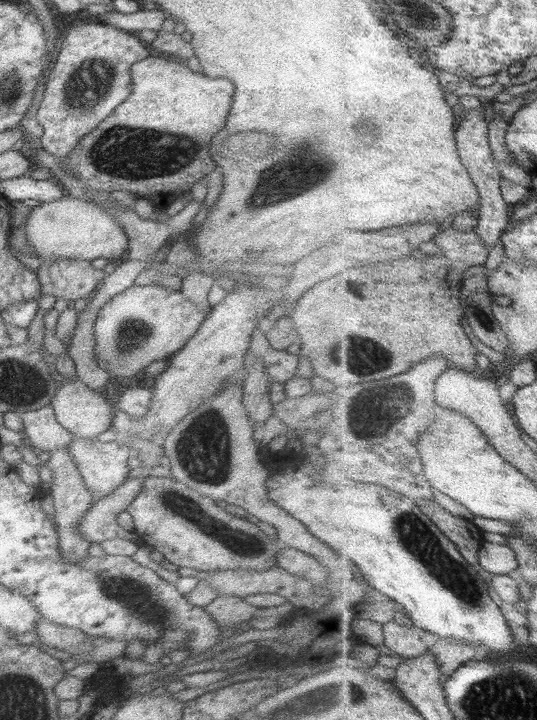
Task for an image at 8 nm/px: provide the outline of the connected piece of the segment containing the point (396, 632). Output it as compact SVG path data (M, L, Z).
M392 620L385 624L386 645L403 658L416 658L428 652L432 645L426 639L423 629L408 627Z

